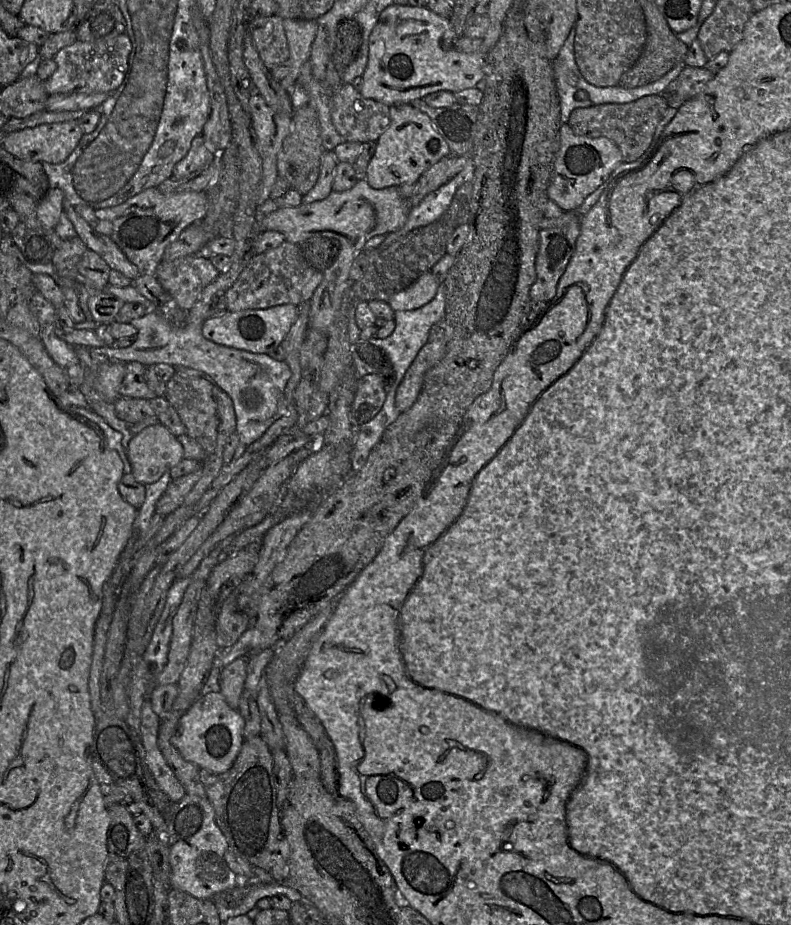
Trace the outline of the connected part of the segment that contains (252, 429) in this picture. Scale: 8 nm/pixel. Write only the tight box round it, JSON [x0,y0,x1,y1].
[99,297,291,460]

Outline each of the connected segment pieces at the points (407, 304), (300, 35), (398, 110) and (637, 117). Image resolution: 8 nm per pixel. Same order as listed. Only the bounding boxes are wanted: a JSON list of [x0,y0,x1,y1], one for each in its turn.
[[388,271,439,311],[280,19,318,91],[365,103,450,189],[568,95,668,162]]

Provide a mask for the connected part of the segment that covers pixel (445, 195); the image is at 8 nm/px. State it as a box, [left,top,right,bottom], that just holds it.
[400,156,474,236]

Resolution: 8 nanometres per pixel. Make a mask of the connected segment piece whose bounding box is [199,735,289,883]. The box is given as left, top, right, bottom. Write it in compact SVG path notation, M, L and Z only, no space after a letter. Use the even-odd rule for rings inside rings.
M262 736L244 740L235 762L227 772L213 774L200 769L199 774L228 847L253 867L265 870L275 882L285 881L289 845L280 820L272 751Z

